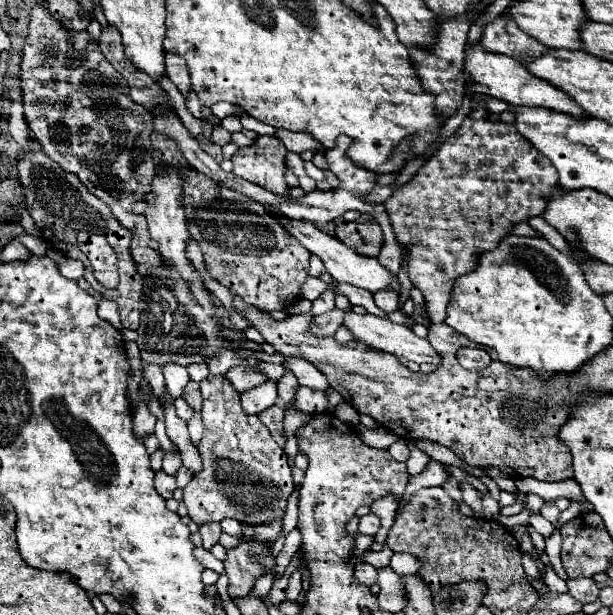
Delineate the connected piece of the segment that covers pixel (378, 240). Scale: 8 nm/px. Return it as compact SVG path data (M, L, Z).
M376 221L364 223L364 249L362 251L356 249L356 251L362 255L368 255L368 257L378 257L382 241L384 241L384 233L382 233L380 225Z

